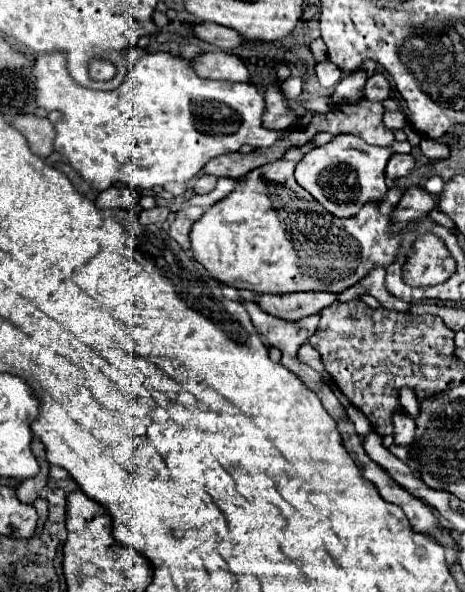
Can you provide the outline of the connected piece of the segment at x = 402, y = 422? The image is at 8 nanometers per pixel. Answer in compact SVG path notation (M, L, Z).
M397 413L397 417L393 417L393 437L397 445L409 445L413 441L413 431L415 421L407 413Z

